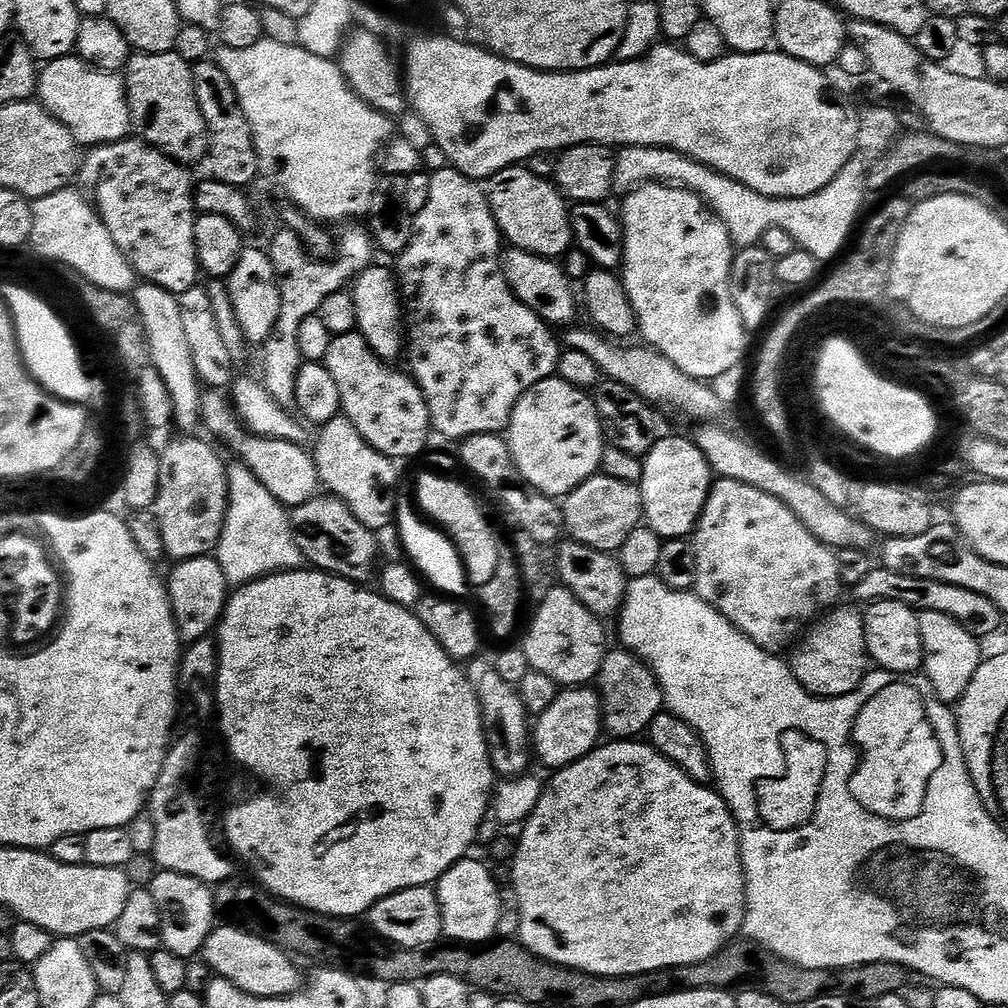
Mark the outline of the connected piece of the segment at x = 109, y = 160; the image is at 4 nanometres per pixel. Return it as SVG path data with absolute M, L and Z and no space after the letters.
M125 138L113 144L102 144L89 152L92 153L85 160L83 157L78 168L79 187L90 198L97 216L106 230L110 230L114 246L122 250L137 277L173 294L183 294L197 287L199 280L196 279L201 279L202 269L198 250L194 246L194 226L198 213L194 199L194 179L188 173L191 171L139 138Z

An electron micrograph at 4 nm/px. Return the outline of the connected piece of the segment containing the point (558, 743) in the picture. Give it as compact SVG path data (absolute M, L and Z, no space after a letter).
M595 687L570 688L554 698L554 706L534 720L534 756L551 770L559 770L580 760L602 740L600 693Z

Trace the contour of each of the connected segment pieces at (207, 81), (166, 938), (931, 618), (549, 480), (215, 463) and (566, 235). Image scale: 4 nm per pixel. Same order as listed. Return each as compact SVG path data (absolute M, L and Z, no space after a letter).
M208 58L200 63L192 64L192 81L194 82L194 98L198 98L198 110L202 110L202 118L208 131L207 163L212 163L211 179L226 182L226 186L247 189L248 184L261 175L260 159L256 153L256 143L252 137L252 127L238 102L238 94L234 86L230 86L230 78L222 74L222 70Z
M163 870L157 871L157 873L152 884L150 883L150 891L154 894L154 902L158 902L161 945L167 951L179 956L195 957L203 949L206 938L212 933L213 927L217 923L218 909L213 889L186 874Z
M937 612L919 613L922 626L922 646L924 647L923 675L928 675L927 687L937 700L952 706L964 697L974 674L982 663L981 641L971 636L954 618Z
M553 378L527 392L512 411L512 422L506 429L508 448L520 477L530 488L545 492L553 498L566 498L575 488L582 486L591 476L601 471L606 451L606 428L597 412L593 397L573 384Z
M180 440L180 441L178 441L176 444L176 449L174 449L172 452L172 457L170 457L169 460L166 460L166 464L167 464L166 474L167 474L167 470L168 470L168 477L166 477L166 475L165 475L163 477L163 480L161 481L160 488L161 488L162 493L159 495L159 498L158 498L159 503L157 503L154 508L155 515L158 517L158 519L160 521L160 533L162 534L162 542L164 543L164 551L165 551L165 553L167 553L167 555L169 557L173 556L173 558L174 558L173 561L176 561L176 562L181 562L183 560L190 560L190 559L194 558L195 556L203 556L203 555L205 555L205 553L207 553L209 551L209 549L211 549L213 546L216 546L218 544L218 542L220 540L220 534L223 530L224 520L227 518L229 469L226 466L224 468L223 462L220 461L219 454L216 453L215 450L212 449L211 446L208 445L207 442L204 440Z
M513 166L488 177L486 195L501 237L513 249L560 258L573 247L570 204L552 180L542 179L526 166Z

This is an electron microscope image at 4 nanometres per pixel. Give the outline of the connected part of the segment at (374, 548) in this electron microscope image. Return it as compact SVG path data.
M317 498L291 509L291 524L298 550L308 564L312 563L309 565L313 569L340 576L343 580L368 582L364 580L372 575L375 577L378 572L376 563L380 560L380 544L376 541L377 533L362 526L343 500L324 499Z

